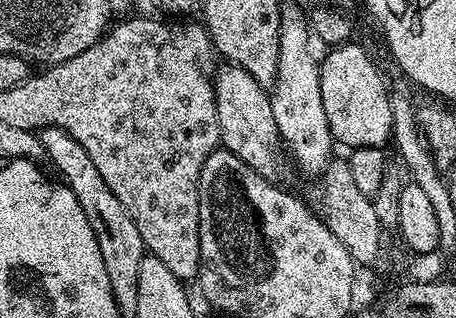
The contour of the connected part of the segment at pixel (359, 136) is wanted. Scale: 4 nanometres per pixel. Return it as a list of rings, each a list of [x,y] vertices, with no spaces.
[[[355,43],[335,45],[330,53],[320,61],[320,99],[324,99],[324,115],[328,115],[328,127],[339,146],[346,145],[347,150],[360,147],[383,148],[391,140],[392,103],[391,90],[386,89],[386,81],[380,70],[374,66],[374,61]]]

